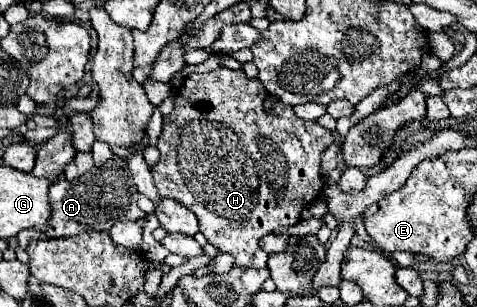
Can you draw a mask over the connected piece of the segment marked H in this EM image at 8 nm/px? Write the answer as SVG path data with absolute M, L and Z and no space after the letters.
M219 67L215 71L209 71L209 73L201 73L201 75L193 73L193 75L189 75L183 81L179 93L175 95L175 109L169 115L163 117L163 131L161 131L159 141L157 141L157 149L161 151L161 157L151 167L153 181L155 181L155 187L159 191L159 195L177 197L183 205L187 205L197 215L199 231L205 235L207 243L215 245L219 249L219 253L233 255L235 257L235 267L241 267L241 269L263 269L263 267L267 267L267 253L261 251L261 247L257 245L259 239L263 235L267 235L267 233L273 233L273 229L297 225L301 221L301 211L307 205L311 205L315 201L315 197L321 195L321 191L325 187L323 175L321 175L321 155L333 143L333 135L331 135L331 131L327 127L319 125L317 121L305 121L305 119L297 117L293 107L285 105L283 101L279 105L275 105L273 113L267 113L265 111L265 97L267 97L267 91L261 85L261 81L259 79L249 79L243 71L231 71L227 67Z

